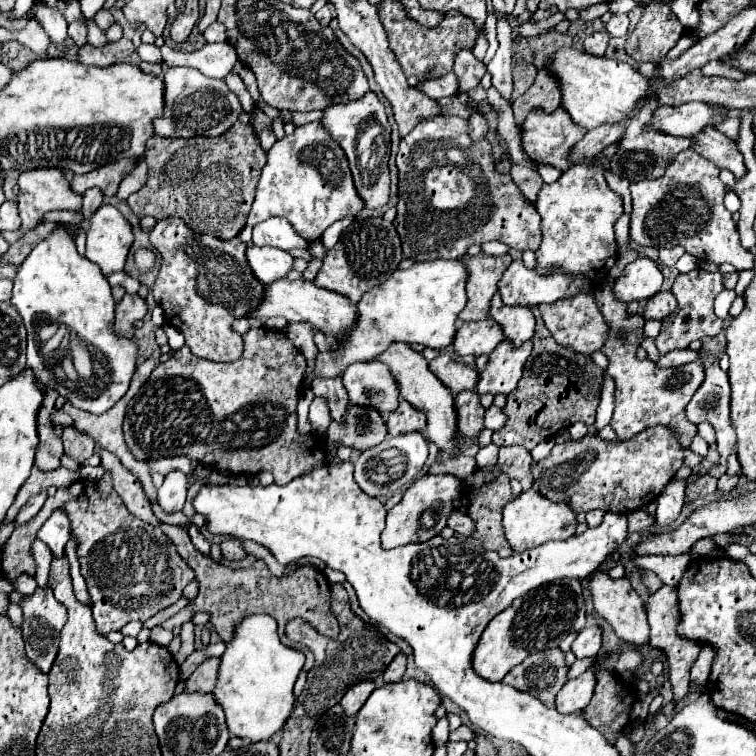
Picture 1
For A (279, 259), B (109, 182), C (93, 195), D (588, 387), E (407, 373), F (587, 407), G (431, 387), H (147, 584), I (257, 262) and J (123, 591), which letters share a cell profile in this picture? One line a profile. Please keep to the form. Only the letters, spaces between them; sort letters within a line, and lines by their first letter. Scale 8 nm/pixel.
A I
B
C
D F
E G
H J

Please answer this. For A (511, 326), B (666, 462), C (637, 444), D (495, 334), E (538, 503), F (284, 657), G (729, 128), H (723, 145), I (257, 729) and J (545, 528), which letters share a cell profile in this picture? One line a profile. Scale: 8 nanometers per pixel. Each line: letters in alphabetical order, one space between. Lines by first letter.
A
B C
D
E J
F I
G
H

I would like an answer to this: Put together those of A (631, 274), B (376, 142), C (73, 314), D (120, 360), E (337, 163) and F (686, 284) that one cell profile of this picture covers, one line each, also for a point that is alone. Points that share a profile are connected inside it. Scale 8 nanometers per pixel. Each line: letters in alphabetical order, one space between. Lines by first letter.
A
B
C D
E
F

